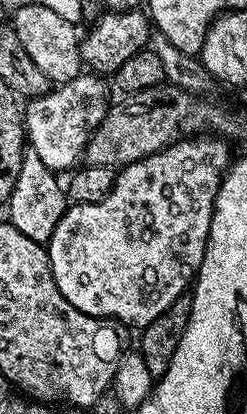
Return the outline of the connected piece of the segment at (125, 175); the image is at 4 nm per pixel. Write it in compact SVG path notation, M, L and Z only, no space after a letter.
M198 134L192 138L182 138L177 143L169 144L163 150L159 150L139 162L120 169L117 172L117 180L113 184L111 194L107 194L107 198L103 198L94 204L70 203L65 209L63 218L59 218L59 226L55 226L55 234L51 234L47 245L49 265L53 271L55 286L59 286L59 294L63 294L63 298L67 298L67 302L71 302L71 306L83 310L83 314L104 318L109 322L122 320L125 324L137 324L136 326L144 326L155 322L155 318L159 318L159 314L163 314L163 310L167 310L171 306L171 302L175 302L180 296L186 295L187 289L194 283L197 270L203 262L203 254L211 230L215 198L217 192L221 189L221 181L225 179L225 173L231 167L228 146L230 147L224 139L214 138L209 134Z

